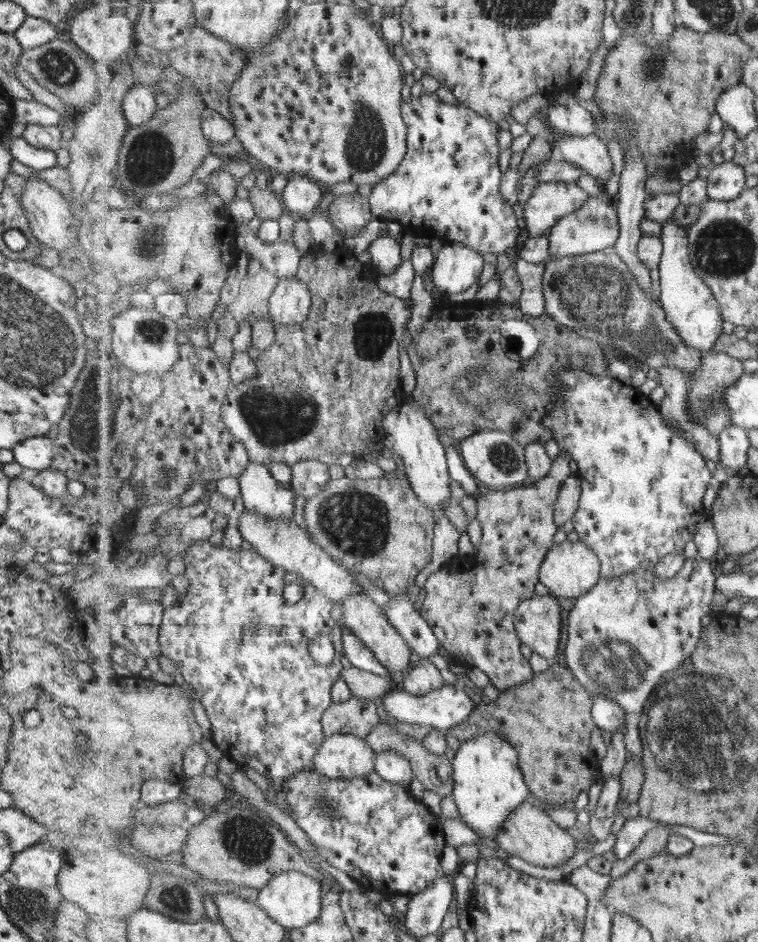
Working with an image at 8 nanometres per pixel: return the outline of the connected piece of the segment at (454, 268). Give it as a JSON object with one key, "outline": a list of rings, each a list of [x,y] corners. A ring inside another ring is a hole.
{"outline":[[[445,243],[432,266],[432,280],[443,295],[461,294],[477,283],[485,262],[474,249]]]}

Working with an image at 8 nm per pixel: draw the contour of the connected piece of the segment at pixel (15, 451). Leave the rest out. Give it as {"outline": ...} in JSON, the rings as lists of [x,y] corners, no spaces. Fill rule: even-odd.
{"outline":[[[43,435],[30,437],[11,448],[14,462],[19,467],[41,471],[47,469],[53,459],[52,440]]]}

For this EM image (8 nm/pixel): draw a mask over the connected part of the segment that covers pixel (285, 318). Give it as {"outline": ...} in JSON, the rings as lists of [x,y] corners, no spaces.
{"outline":[[[296,277],[279,279],[267,307],[272,320],[292,329],[308,319],[312,304],[311,289]]]}

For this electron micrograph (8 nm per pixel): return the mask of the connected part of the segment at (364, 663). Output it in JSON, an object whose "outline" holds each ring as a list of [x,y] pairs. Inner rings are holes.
{"outline":[[[342,627],[345,656],[351,664],[367,672],[385,676],[391,680],[390,670],[378,659],[376,654],[350,628]]]}

